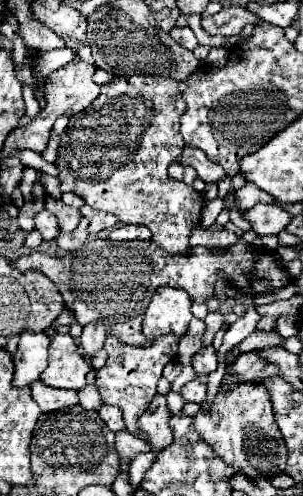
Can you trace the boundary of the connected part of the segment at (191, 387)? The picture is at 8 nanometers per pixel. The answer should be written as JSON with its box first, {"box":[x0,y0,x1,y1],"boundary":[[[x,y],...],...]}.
{"box":[179,378,207,404],"boundary":[[[193,378],[179,390],[179,394],[183,396],[185,402],[197,402],[197,404],[201,404],[205,400],[205,392],[207,392],[207,384],[203,384],[199,378]]]}

